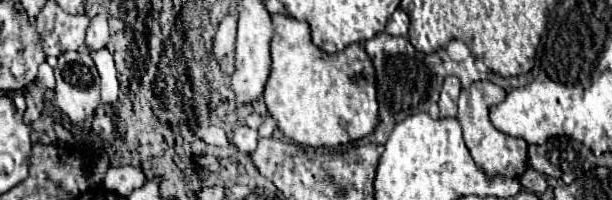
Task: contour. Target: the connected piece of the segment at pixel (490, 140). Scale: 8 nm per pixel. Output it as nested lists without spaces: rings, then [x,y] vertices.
[[[489,81],[473,83],[469,89],[463,89],[461,95],[459,95],[457,121],[461,123],[467,149],[471,151],[475,163],[487,175],[497,175],[499,173],[499,175],[517,179],[527,169],[527,143],[517,139],[517,137],[509,137],[509,135],[493,129],[493,125],[489,121],[489,105],[495,105],[497,101],[501,101],[501,97],[505,97],[505,91],[501,87],[497,87]]]

